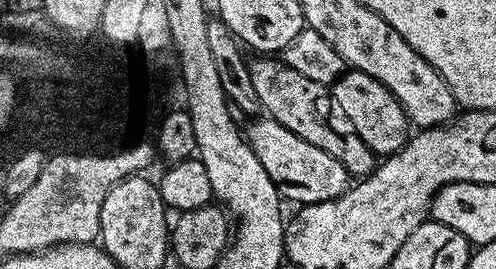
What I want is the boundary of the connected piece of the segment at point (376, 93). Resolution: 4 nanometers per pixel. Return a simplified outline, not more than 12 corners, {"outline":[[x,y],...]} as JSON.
{"outline":[[341,74],[333,98],[381,159],[411,136],[409,116],[383,83]]}

